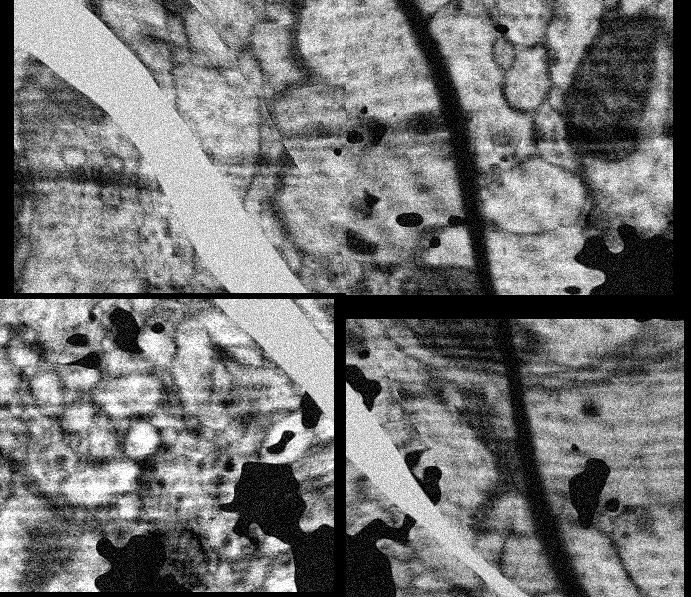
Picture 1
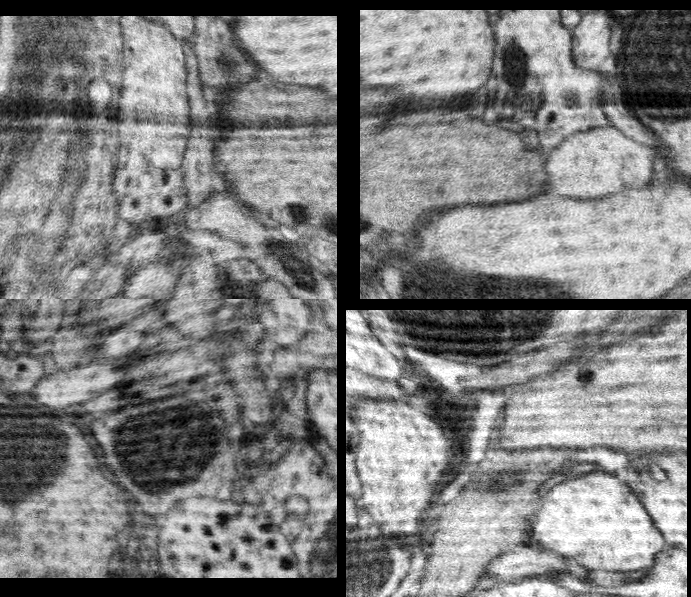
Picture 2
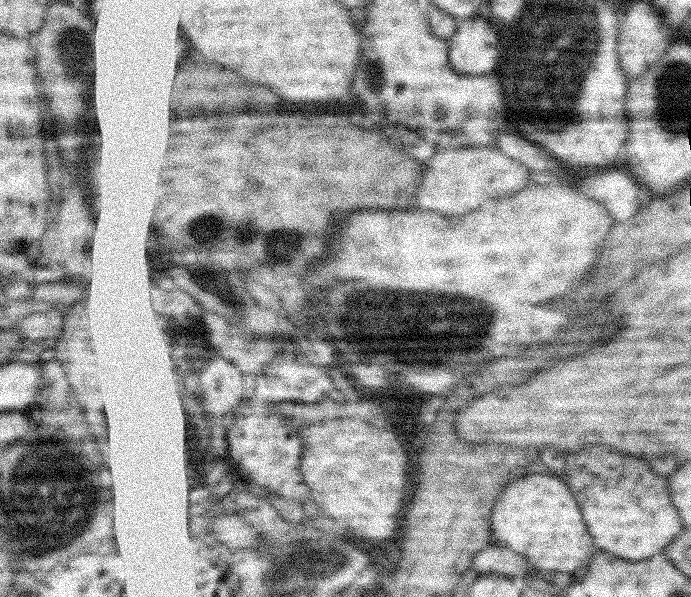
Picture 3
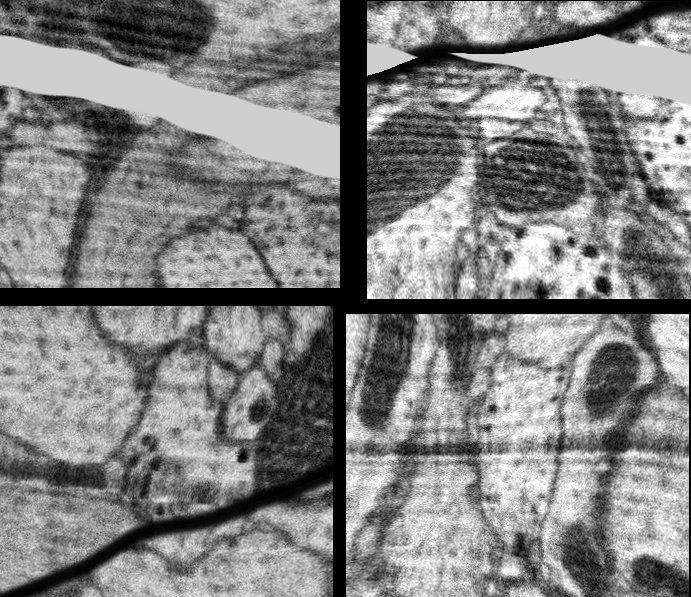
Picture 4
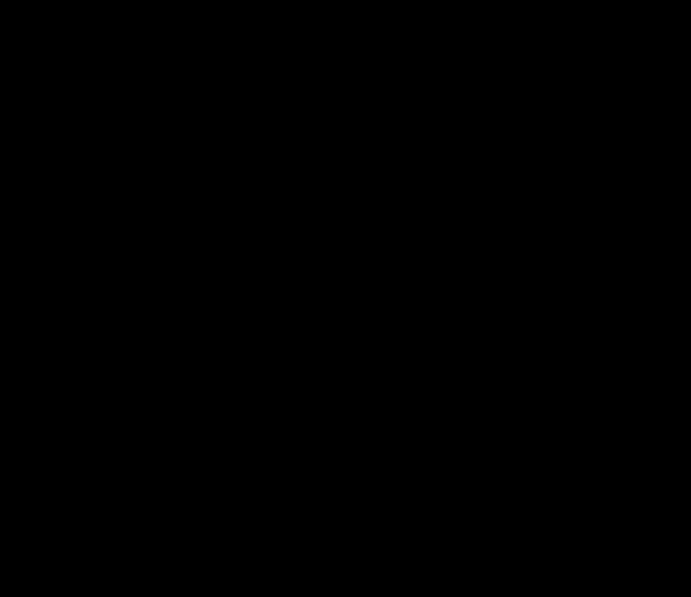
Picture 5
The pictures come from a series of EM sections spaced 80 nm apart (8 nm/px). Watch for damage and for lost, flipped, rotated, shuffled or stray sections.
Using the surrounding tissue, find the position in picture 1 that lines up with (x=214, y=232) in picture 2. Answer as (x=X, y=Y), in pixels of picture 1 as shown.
(x=210, y=310)

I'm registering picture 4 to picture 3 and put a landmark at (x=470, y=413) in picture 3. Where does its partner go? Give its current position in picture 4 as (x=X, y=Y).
(x=160, y=155)

